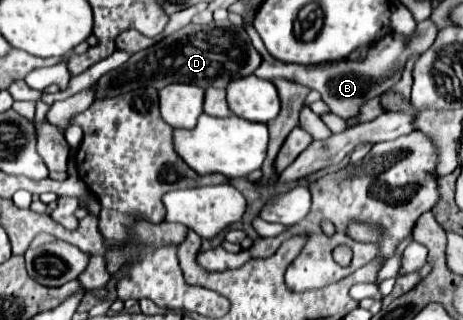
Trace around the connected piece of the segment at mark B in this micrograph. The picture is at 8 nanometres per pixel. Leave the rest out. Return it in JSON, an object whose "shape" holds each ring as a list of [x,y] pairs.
{"shape":[[[428,18],[416,26],[416,32],[410,38],[396,34],[396,32],[390,32],[376,46],[370,46],[368,56],[360,62],[344,60],[344,62],[324,62],[320,65],[307,66],[284,63],[274,59],[265,49],[265,45],[253,25],[248,26],[246,32],[254,48],[263,57],[262,64],[254,72],[256,76],[269,81],[274,80],[274,78],[294,80],[294,82],[300,82],[300,84],[312,88],[312,90],[318,90],[322,96],[322,102],[326,102],[334,114],[348,120],[348,118],[356,118],[356,114],[360,114],[360,106],[364,102],[368,102],[368,98],[376,98],[376,96],[384,94],[386,90],[390,90],[392,86],[396,86],[396,82],[402,78],[402,72],[404,72],[408,58],[412,58],[412,54],[422,54],[424,50],[428,50],[428,46],[432,46],[438,30],[436,30],[436,24]]]}

